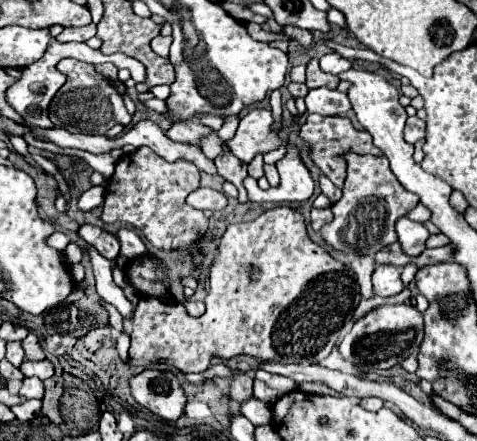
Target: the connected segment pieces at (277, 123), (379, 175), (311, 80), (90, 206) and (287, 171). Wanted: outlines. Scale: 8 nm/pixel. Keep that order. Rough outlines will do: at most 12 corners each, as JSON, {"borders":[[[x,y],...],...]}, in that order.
{"borders":[[[280,91],[270,95],[274,131],[282,129]],[[346,155],[320,229],[336,253],[374,255],[416,207],[388,159]],[[318,59],[308,63],[306,87],[336,89],[340,79],[326,75],[318,67]],[[92,187],[80,195],[78,207],[94,211],[104,201],[104,187]],[[294,147],[276,163],[280,185],[262,191],[252,177],[250,201],[292,203],[314,193],[314,181]]]}

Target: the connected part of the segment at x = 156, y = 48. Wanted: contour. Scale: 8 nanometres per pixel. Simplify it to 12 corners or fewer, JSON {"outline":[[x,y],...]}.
{"outline":[[172,37],[152,39],[152,51],[168,57]]}

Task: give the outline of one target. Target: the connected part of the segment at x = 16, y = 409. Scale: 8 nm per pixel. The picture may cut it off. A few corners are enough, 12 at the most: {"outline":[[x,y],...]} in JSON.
{"outline":[[38,399],[14,405],[12,413],[18,421],[36,417],[42,403]]}

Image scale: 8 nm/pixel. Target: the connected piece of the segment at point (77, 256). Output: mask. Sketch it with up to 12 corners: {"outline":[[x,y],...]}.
{"outline":[[68,243],[62,251],[66,263],[80,263],[82,249]]}

